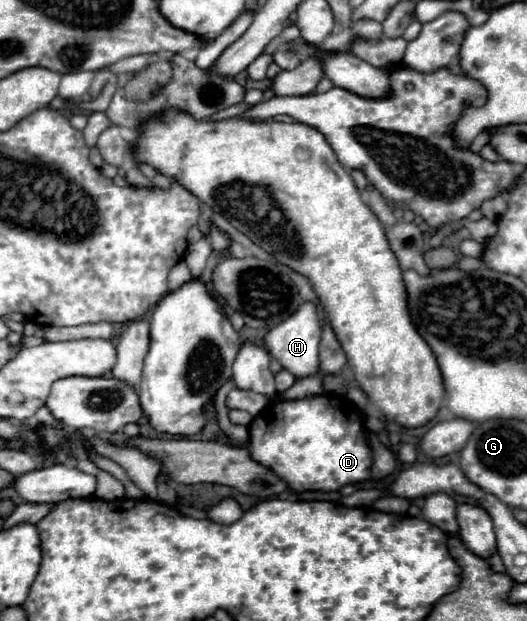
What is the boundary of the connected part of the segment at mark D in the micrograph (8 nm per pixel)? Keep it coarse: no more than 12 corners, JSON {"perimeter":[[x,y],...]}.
{"perimeter":[[274,399],[248,453],[292,491],[370,479],[362,411]]}

